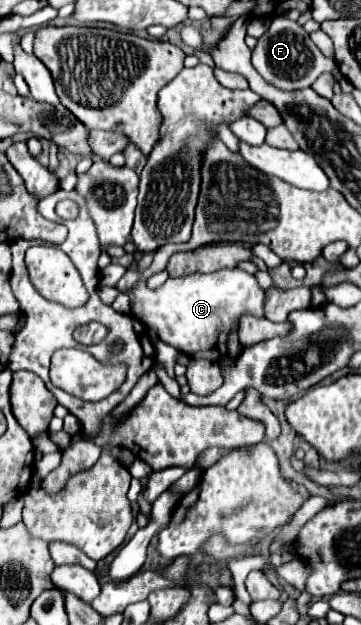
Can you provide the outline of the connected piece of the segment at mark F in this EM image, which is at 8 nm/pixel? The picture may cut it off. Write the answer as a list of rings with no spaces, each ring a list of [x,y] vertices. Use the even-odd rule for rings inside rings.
[[[278,17],[272,21],[270,29],[258,39],[258,45],[252,51],[252,65],[256,67],[256,71],[260,71],[264,79],[268,79],[268,83],[292,91],[310,87],[318,75],[322,75],[324,71],[332,71],[336,67],[336,61],[326,59],[296,21]]]

